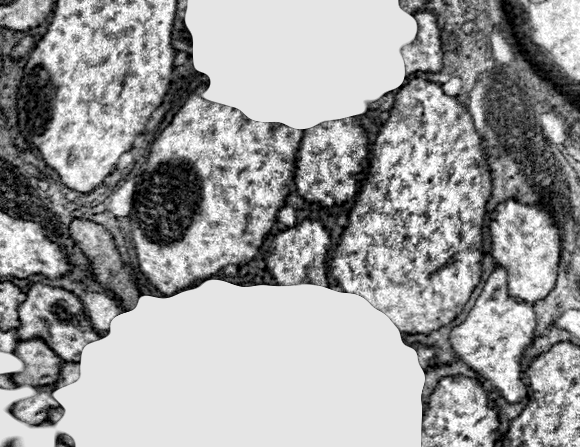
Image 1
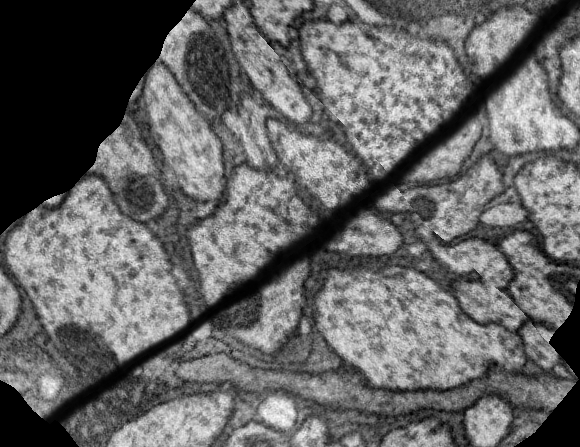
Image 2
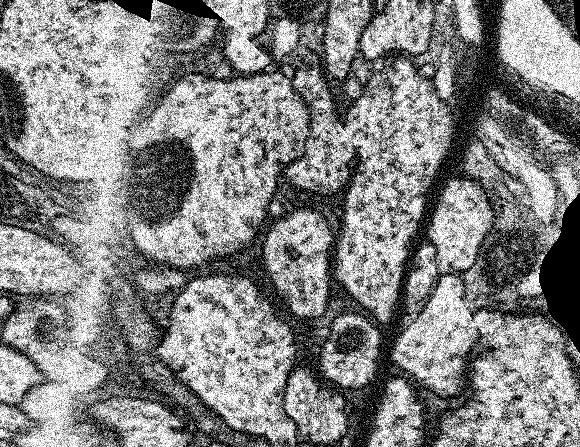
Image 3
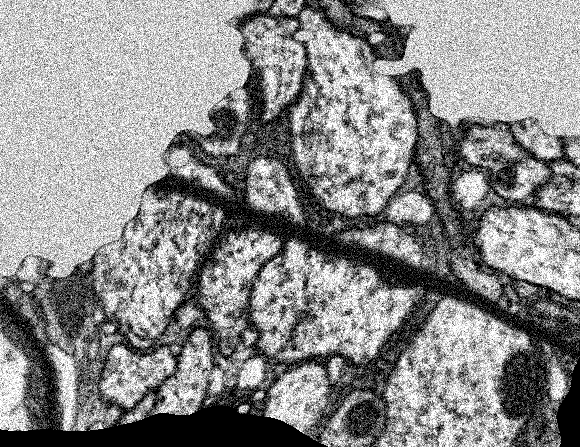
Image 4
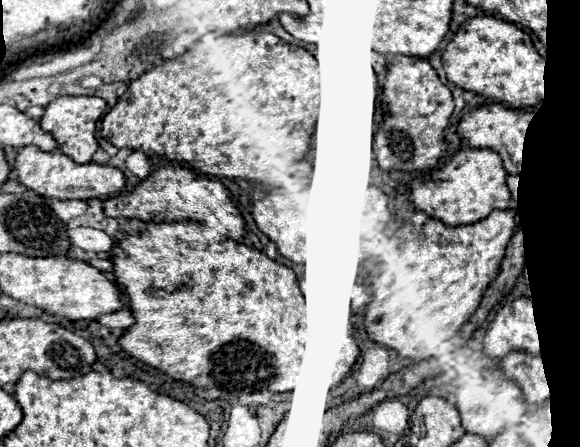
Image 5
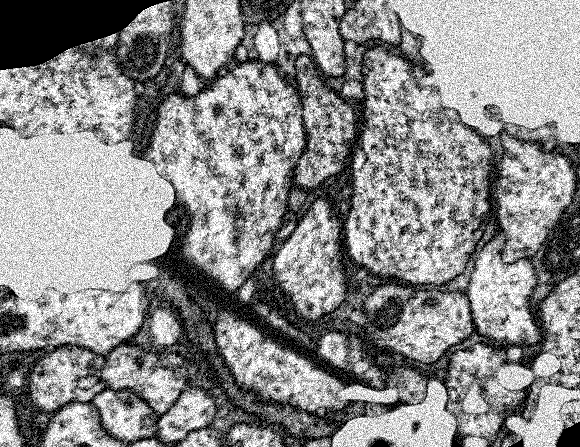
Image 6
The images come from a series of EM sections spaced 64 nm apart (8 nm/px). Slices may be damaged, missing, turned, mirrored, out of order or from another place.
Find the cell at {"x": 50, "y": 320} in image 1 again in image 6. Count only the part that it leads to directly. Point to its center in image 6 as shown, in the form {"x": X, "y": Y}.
{"x": 161, "y": 380}

